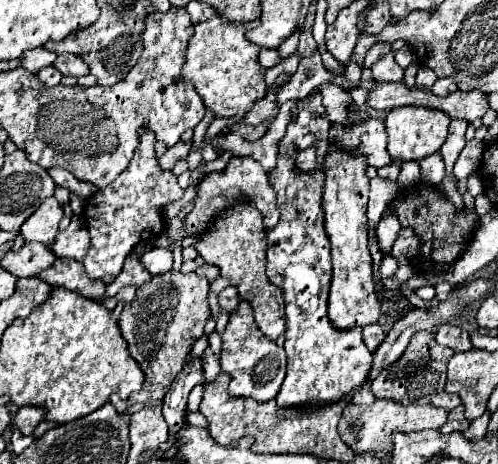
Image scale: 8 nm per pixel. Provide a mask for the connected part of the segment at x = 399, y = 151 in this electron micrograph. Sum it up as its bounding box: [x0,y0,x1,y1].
[384,106,450,162]

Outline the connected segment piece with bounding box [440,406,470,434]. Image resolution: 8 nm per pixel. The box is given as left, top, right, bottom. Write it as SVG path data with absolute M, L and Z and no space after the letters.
M458 406L458 408L450 410L448 420L446 420L446 424L444 424L440 430L442 430L444 434L450 434L450 432L464 432L468 426L470 426L470 422L464 418L464 408Z

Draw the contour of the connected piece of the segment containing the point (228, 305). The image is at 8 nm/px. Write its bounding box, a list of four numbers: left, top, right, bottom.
[218,286,241,315]

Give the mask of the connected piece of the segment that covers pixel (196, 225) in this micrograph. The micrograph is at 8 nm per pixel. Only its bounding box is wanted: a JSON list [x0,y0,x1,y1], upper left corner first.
[182,156,280,238]

